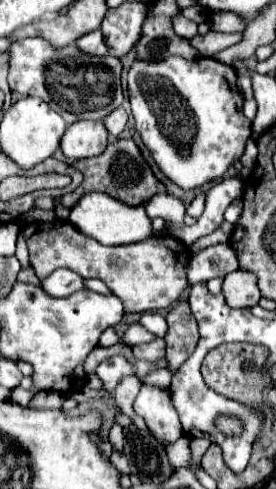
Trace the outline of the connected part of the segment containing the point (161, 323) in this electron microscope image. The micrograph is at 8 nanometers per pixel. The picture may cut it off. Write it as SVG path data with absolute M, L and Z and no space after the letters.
M144 313L138 323L158 337L164 337L164 333L166 333L166 319L158 313Z

